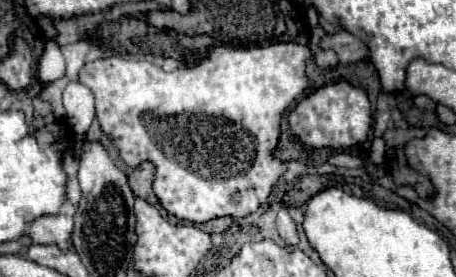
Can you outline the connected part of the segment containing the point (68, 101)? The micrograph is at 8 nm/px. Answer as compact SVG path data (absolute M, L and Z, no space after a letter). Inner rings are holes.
M80 82L68 84L64 90L64 108L66 108L66 120L74 130L74 134L84 136L96 116L92 90Z

